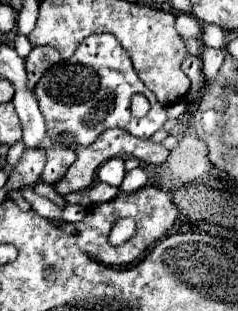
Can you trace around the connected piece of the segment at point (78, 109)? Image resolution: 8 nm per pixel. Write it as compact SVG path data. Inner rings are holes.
M94 34L88 36L74 52L72 58L62 60L48 68L34 88L40 112L46 120L46 140L38 144L40 150L46 152L46 166L40 174L40 182L56 184L66 174L66 168L74 164L76 152L58 146L58 134L72 132L76 142L82 146L90 146L96 136L100 136L106 128L122 128L132 132L138 138L150 138L160 126L166 122L166 106L162 106L156 96L142 84L138 78L128 52L112 34ZM142 92L150 100L150 112L144 118L134 118L130 114L130 96Z

